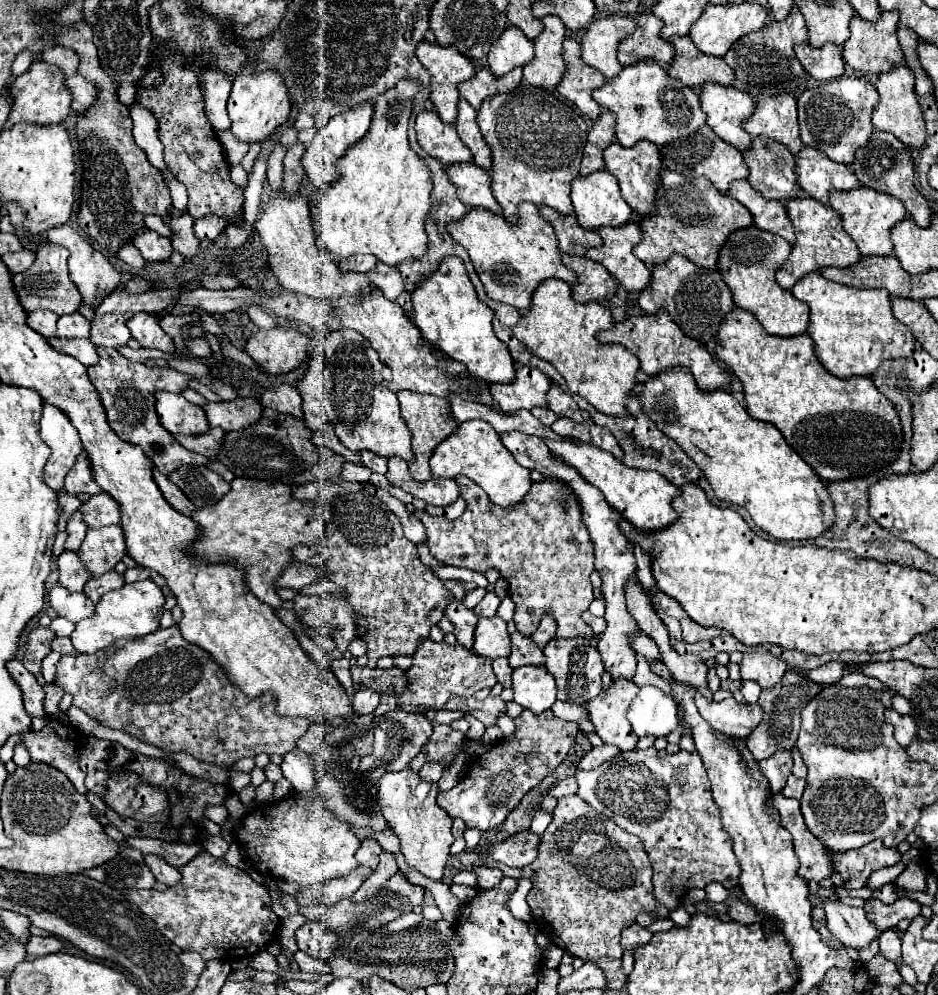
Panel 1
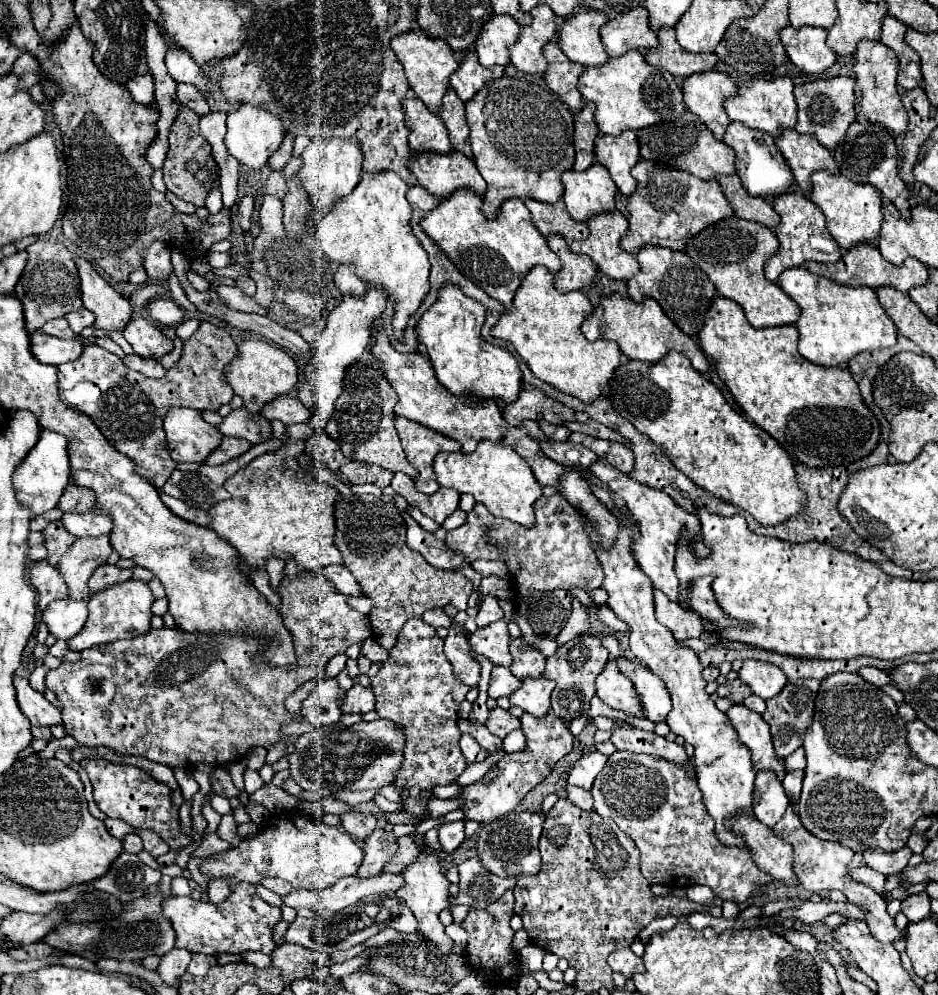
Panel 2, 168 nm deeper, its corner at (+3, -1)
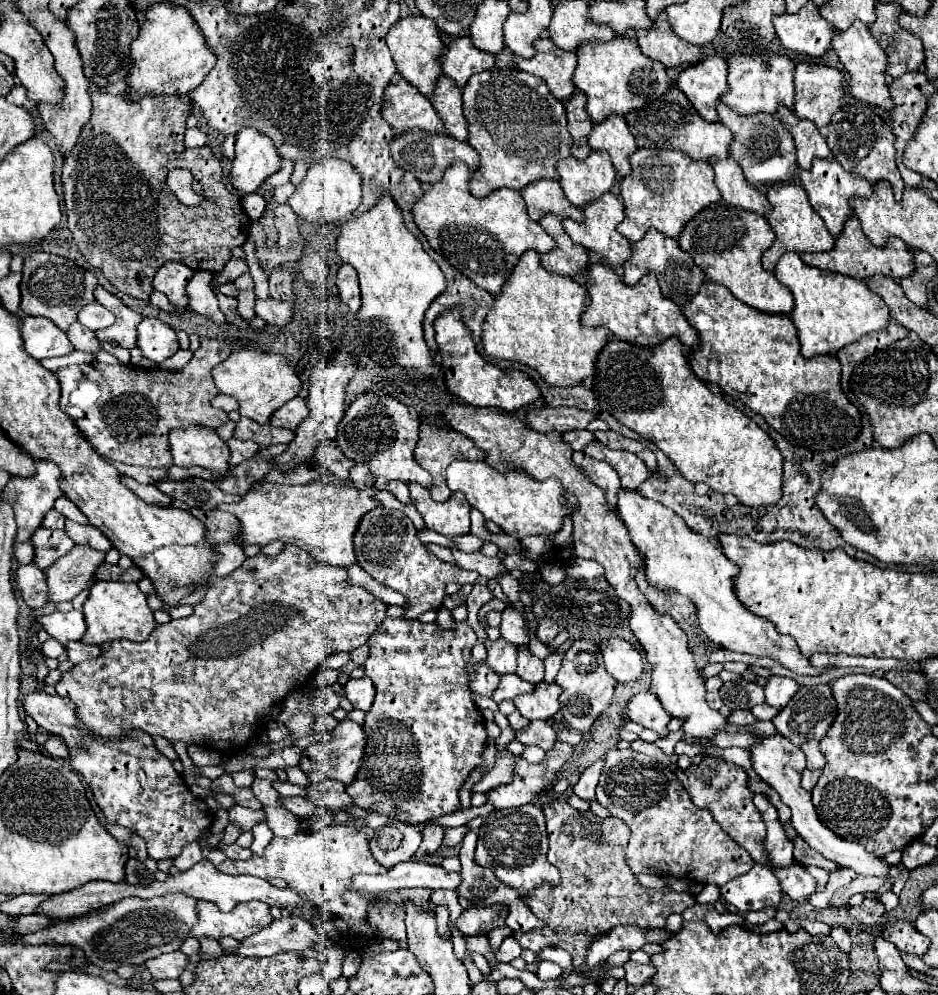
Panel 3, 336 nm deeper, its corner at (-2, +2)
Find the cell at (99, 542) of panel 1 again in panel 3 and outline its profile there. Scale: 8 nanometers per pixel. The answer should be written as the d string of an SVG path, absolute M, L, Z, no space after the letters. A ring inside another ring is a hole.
M75 544L73 550L61 556L45 574L49 584L49 602L65 602L83 592L99 564L105 562L105 552Z

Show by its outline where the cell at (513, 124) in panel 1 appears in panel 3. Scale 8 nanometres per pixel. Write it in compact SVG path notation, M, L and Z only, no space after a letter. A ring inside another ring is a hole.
M515 68L473 74L463 90L463 112L469 120L467 142L481 158L481 166L469 184L475 198L485 198L499 188L523 190L541 178L557 180L555 164L571 156L573 138L567 130L563 102L533 74Z

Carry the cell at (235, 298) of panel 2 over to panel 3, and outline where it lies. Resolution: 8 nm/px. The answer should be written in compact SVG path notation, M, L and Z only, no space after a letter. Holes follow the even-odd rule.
M257 300L255 304L255 314L263 320L267 320L269 324L275 324L275 326L283 326L291 320L293 316L293 304L289 302L279 302L279 300Z

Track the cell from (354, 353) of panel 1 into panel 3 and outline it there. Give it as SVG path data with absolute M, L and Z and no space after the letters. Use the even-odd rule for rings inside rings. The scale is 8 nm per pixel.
M369 390L367 394L357 396L349 404L337 428L335 440L347 458L365 462L375 476L401 482L419 482L425 488L431 486L429 472L425 472L413 458L413 448L419 440L419 414L389 394L379 396Z

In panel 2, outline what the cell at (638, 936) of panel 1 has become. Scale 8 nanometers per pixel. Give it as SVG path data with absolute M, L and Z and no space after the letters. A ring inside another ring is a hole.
M628 947L628 949L620 949L620 951L614 951L614 953L608 957L608 965L612 967L612 971L622 973L626 979L632 979L632 975L644 971L642 959L636 957L630 947Z

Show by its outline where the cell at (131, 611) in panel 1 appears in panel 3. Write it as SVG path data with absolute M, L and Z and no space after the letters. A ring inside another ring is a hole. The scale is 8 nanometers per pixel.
M95 582L83 604L83 614L87 622L87 632L81 638L83 644L103 644L119 638L143 642L155 628L153 610L147 606L147 596L135 582Z

